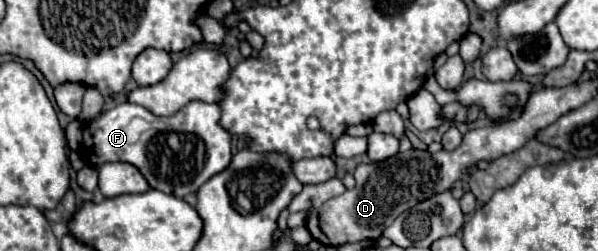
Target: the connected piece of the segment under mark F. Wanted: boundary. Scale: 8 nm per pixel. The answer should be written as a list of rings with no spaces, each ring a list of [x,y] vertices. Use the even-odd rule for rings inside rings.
[[[125,101],[83,127],[81,159],[93,167],[107,161],[127,161],[139,167],[153,189],[185,197],[221,173],[231,161],[231,135],[219,127],[219,113],[217,105],[191,101],[171,117],[157,117],[141,105]],[[165,143],[173,155],[165,155]]]

